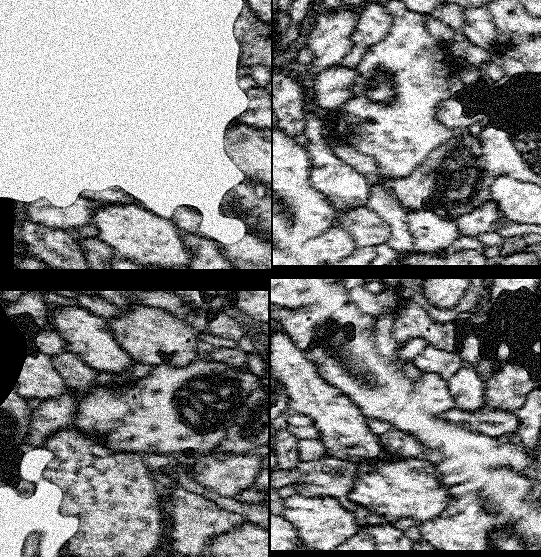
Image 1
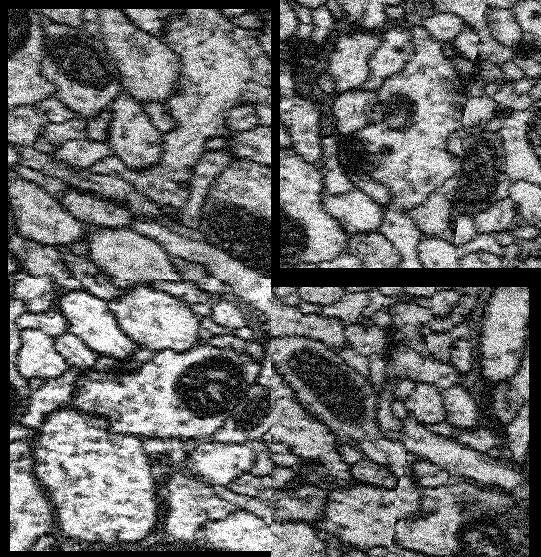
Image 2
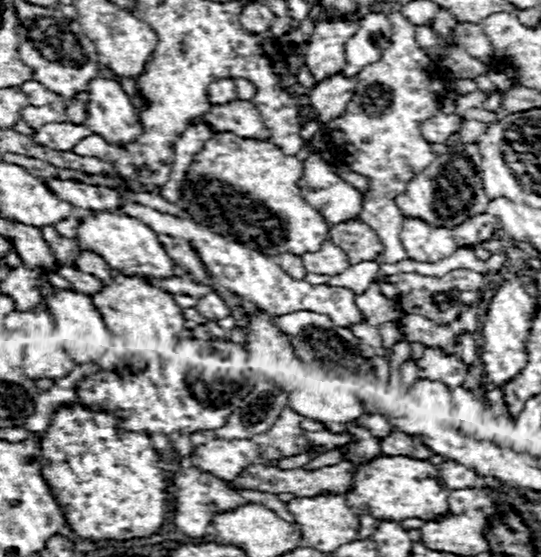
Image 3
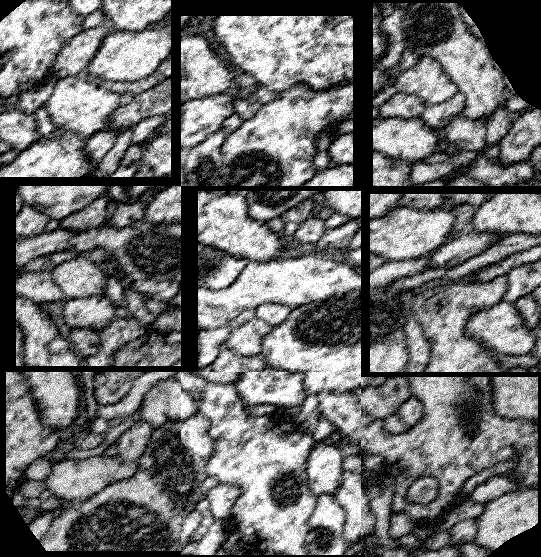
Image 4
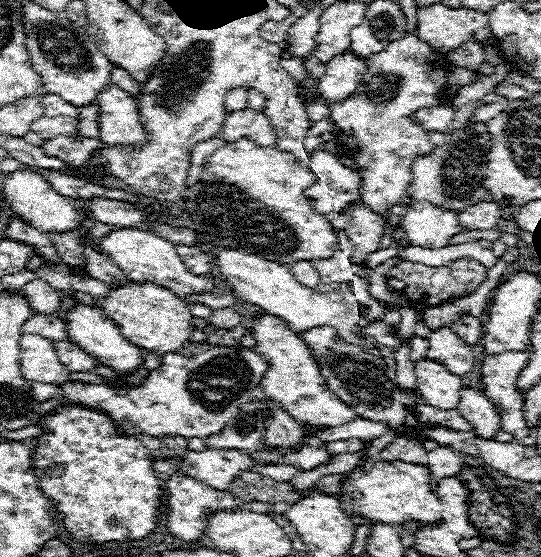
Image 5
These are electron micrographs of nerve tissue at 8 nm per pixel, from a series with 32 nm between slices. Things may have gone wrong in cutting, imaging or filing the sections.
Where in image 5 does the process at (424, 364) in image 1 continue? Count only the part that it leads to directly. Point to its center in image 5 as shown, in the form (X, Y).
(444, 345)

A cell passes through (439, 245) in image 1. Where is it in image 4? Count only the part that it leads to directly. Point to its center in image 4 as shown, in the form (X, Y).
(169, 400)

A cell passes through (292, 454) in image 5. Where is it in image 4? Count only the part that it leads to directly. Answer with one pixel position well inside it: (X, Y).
(133, 153)

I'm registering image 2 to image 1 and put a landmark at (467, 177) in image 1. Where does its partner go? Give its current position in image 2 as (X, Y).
(485, 179)

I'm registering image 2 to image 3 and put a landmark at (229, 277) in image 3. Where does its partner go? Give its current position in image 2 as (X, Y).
(245, 285)

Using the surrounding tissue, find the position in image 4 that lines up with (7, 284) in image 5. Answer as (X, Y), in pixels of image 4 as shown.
(500, 126)

